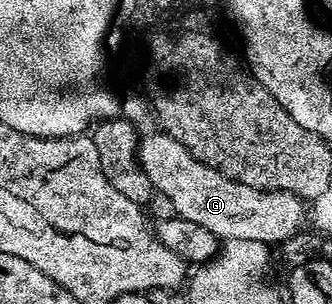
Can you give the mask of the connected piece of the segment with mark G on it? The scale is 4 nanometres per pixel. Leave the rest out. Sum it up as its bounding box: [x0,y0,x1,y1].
[136,132,308,244]

